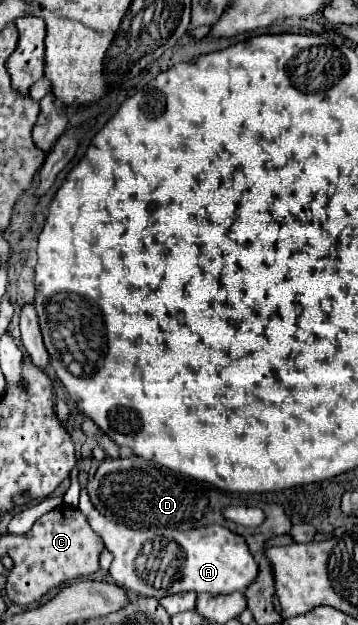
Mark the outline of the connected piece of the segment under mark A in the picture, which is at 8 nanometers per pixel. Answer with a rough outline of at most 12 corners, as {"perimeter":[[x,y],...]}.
{"perimeter":[[77,508],[110,577],[156,599],[244,593],[258,563],[222,525],[132,531]]}

